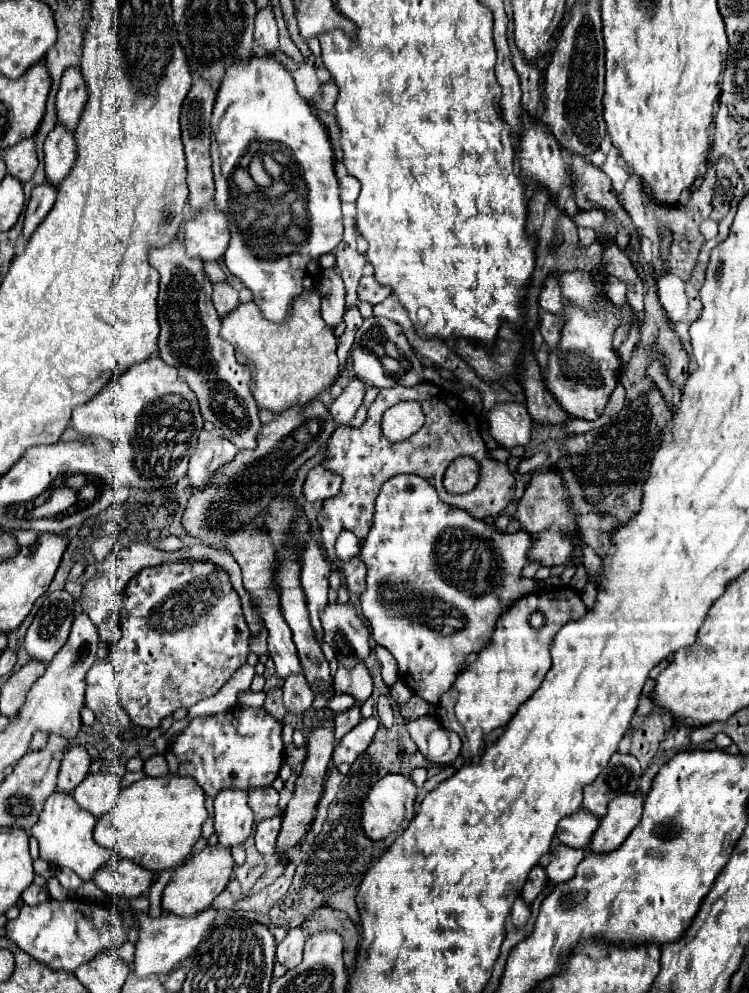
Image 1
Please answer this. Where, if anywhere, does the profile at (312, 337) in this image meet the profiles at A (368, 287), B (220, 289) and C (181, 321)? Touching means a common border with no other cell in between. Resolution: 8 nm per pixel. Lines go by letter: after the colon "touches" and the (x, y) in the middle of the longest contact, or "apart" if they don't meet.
A: apart
B: touches (230, 310)
C: touches (241, 362)

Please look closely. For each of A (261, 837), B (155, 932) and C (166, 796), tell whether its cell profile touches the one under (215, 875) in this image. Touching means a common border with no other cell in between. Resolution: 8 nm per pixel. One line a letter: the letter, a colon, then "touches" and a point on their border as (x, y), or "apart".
A: apart
B: touches (189, 915)
C: touches (184, 860)

